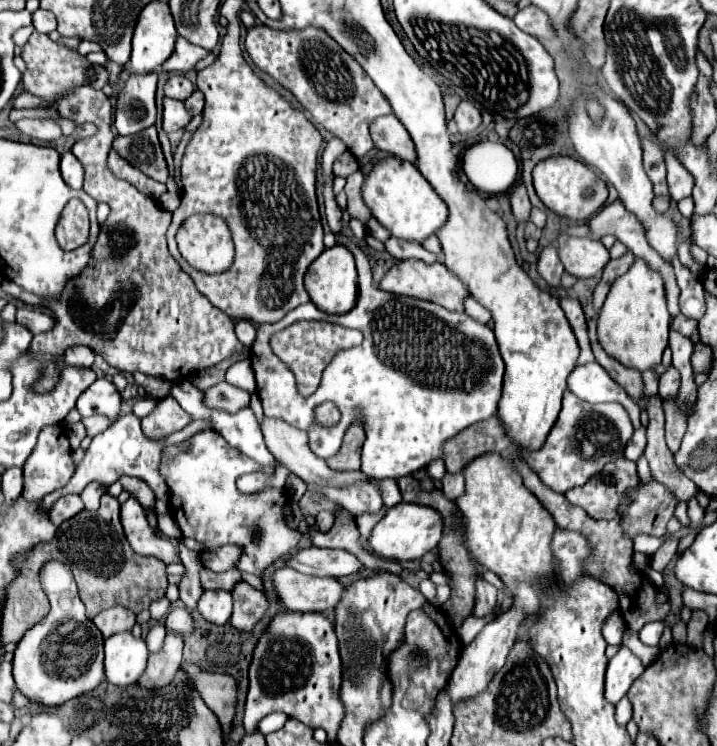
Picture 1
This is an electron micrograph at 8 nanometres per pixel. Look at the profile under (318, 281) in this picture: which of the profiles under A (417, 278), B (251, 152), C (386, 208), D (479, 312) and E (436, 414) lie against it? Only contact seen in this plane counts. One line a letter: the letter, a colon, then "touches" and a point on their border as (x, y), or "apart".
A: apart
B: touches (306, 273)
C: apart
D: apart
E: touches (357, 285)

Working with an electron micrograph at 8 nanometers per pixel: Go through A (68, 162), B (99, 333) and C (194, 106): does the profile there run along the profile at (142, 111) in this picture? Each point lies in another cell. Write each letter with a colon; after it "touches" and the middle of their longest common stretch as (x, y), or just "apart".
A: apart
B: touches (113, 114)
C: apart

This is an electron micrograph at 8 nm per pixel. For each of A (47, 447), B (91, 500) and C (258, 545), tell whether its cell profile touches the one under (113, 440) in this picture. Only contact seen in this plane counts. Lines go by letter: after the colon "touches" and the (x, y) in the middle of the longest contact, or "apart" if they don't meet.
A: touches (70, 479)
B: touches (97, 483)
C: touches (164, 480)

